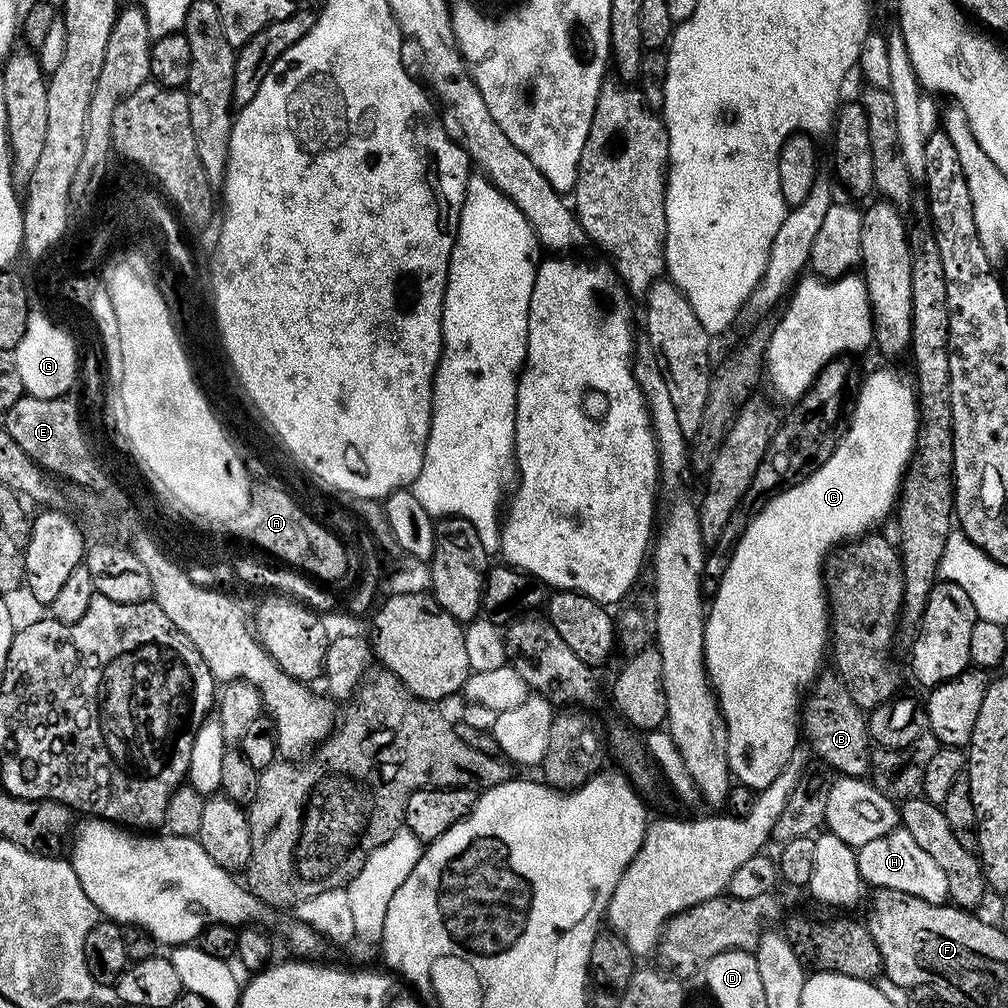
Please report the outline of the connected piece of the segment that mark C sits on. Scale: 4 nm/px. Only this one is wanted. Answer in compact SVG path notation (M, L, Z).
M880 368L877 372L872 372L868 377L864 380L864 385L860 388L860 393L856 396L856 409L853 412L850 412L850 419L847 421L846 427L843 429L840 440L836 444L836 449L834 450L834 454L830 454L830 458L826 458L826 462L824 464L819 464L816 468L813 468L811 472L808 473L808 477L804 480L801 480L800 483L796 484L793 488L787 488L785 492L779 492L777 496L773 496L771 500L768 501L767 504L764 505L764 508L761 510L759 514L755 516L753 520L748 523L747 530L742 534L742 538L739 542L736 543L736 549L732 551L732 557L730 558L730 566L726 570L726 574L724 576L719 577L718 583L720 584L716 588L716 597L713 600L710 600L710 607L706 612L706 619L704 621L704 665L706 666L706 670L708 671L708 682L712 686L713 692L716 694L716 703L719 707L721 716L724 717L724 724L728 727L728 771L732 773L733 777L739 783L744 784L746 787L751 788L753 790L759 790L761 788L765 788L766 786L770 786L770 782L774 782L774 778L778 778L778 774L781 770L786 766L786 762L790 758L790 754L794 751L795 748L798 747L798 740L796 740L796 732L798 736L798 717L802 712L802 697L805 695L806 689L815 681L816 677L820 675L822 669L825 667L824 664L824 656L826 660L826 653L830 648L830 601L826 595L826 585L824 582L824 565L833 551L834 546L843 545L845 542L851 542L865 534L871 533L873 531L872 528L875 524L880 524L884 519L887 518L888 515L893 515L894 509L898 504L898 497L900 494L900 485L903 484L905 475L908 471L908 464L912 461L913 455L916 450L916 433L920 429L920 410L918 407L918 392L914 387L913 381L911 379L908 380L903 376L900 372L895 372L892 368Z

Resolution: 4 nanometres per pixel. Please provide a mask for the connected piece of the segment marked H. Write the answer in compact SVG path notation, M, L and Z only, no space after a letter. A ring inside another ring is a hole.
M897 826L890 834L882 838L874 838L874 842L866 842L856 853L858 858L858 870L864 879L865 885L873 889L889 888L905 892L911 896L922 898L931 904L942 904L948 900L948 887L946 886L946 873L918 842L914 842L913 836Z

